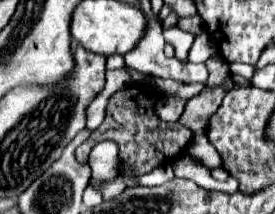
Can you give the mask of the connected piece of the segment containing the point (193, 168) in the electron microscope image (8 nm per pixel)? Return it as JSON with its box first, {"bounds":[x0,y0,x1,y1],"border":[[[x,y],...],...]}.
{"bounds":[170,153,239,194],"border":[[[187,153],[179,154],[177,158],[171,160],[170,165],[173,168],[175,177],[192,179],[198,186],[205,190],[227,192],[233,194],[239,190],[239,180],[229,176],[225,182],[215,180],[209,176],[208,168],[200,165]]]}

